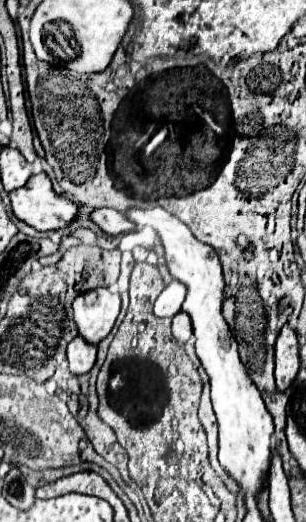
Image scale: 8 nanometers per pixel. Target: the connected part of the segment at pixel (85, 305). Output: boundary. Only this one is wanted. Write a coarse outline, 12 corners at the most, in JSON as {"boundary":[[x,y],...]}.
{"boundary":[[97,287],[73,301],[79,335],[97,345],[113,329],[121,297]]}

